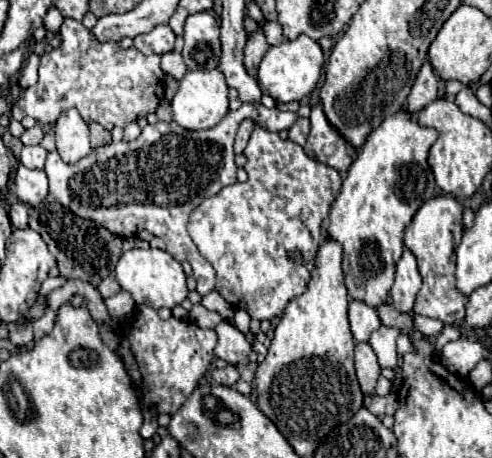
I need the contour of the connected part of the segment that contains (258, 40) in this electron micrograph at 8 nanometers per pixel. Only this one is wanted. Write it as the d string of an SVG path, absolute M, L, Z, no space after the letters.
M259 25L257 31L253 31L253 33L249 35L249 39L247 39L247 45L245 45L245 61L243 61L245 67L247 67L249 71L257 69L259 63L261 63L261 59L263 59L263 55L267 53L269 47L271 47L271 45L269 45L267 39L265 39L263 27Z

